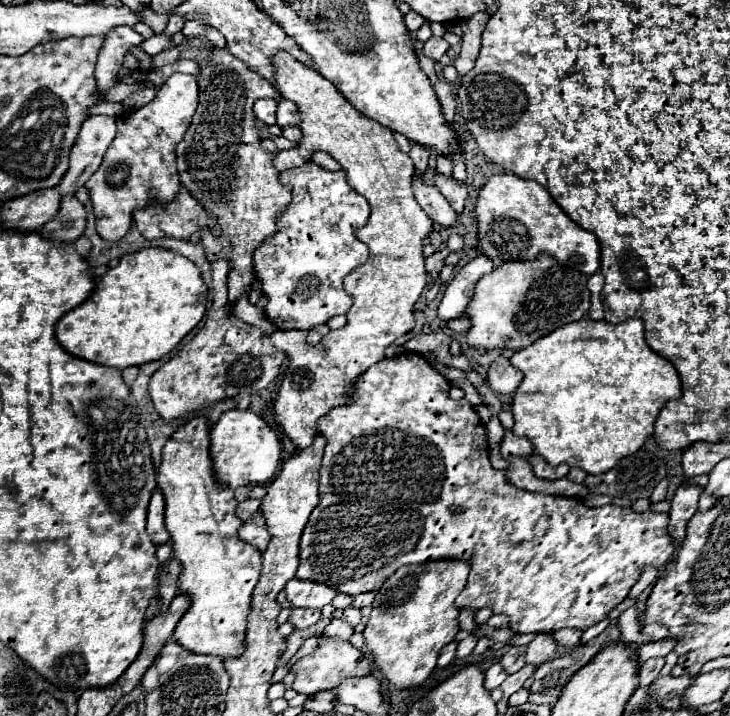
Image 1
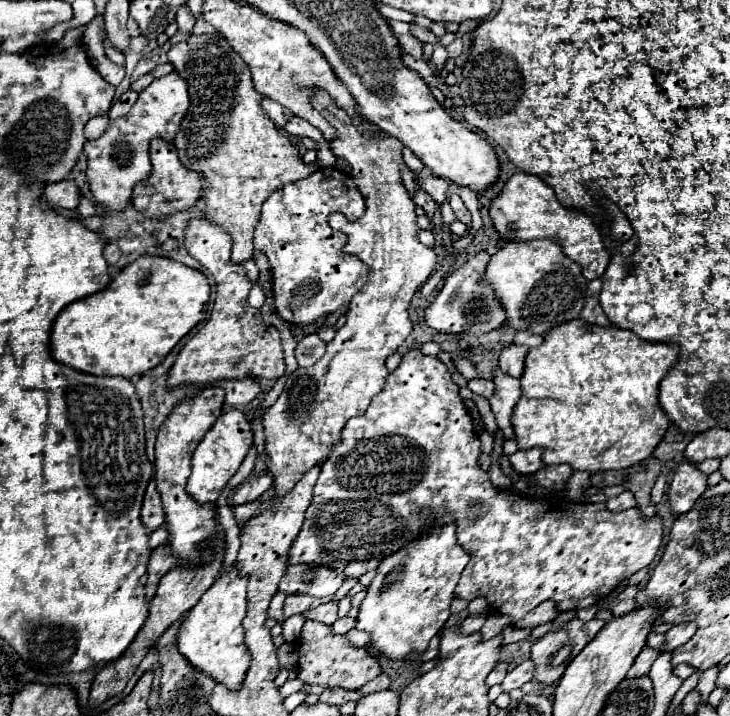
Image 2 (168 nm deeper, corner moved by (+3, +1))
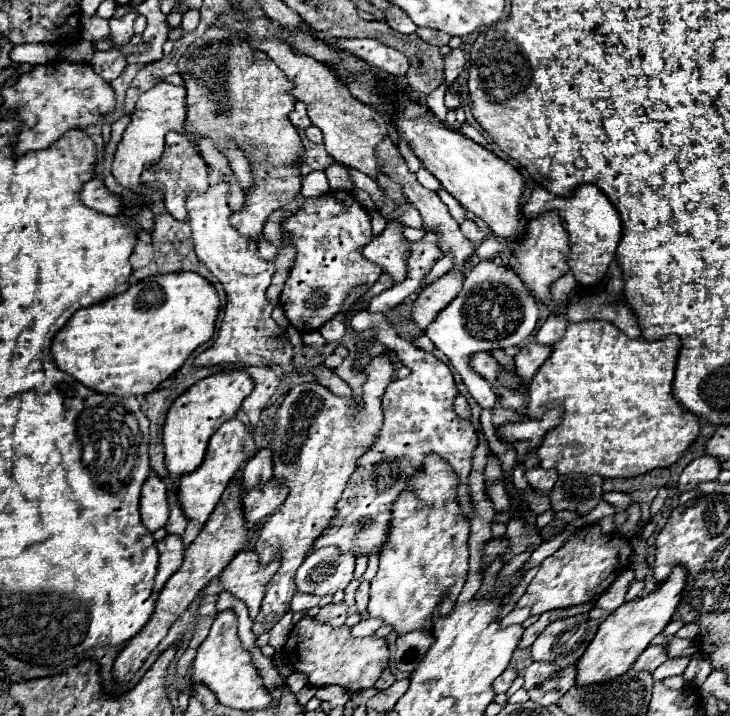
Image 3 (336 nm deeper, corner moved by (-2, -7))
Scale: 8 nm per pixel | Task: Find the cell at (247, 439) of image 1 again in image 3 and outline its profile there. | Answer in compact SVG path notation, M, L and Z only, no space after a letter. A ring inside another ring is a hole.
M229 420L225 422L211 438L209 438L209 446L207 446L207 454L205 454L205 460L203 464L191 472L191 474L185 474L179 482L179 500L181 500L181 508L183 508L183 514L189 518L189 520L197 520L201 524L207 522L207 518L211 516L213 508L217 506L223 490L227 488L227 484L235 478L235 474L241 470L241 466L257 452L255 448L255 440L251 436L251 432L237 420Z

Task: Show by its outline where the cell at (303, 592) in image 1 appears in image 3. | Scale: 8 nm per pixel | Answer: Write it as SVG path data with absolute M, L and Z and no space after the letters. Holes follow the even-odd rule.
M335 546L311 552L297 570L297 592L333 596L335 592L347 588L347 584L353 580L353 570L353 554L341 554Z

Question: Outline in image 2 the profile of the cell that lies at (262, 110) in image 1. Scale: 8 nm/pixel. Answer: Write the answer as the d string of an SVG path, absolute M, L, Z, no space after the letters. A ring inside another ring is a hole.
M270 98L262 100L262 108L268 112L268 116L276 122L278 128L284 128L288 124L288 120L294 116L292 110L288 110L286 106L282 106L282 104L278 104L276 100L270 100Z

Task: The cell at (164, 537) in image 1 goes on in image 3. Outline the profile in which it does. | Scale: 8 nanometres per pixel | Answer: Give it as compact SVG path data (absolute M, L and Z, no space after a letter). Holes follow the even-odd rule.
M151 474L147 478L147 482L143 484L143 490L141 490L141 502L139 502L141 520L143 520L145 528L149 528L149 532L155 532L155 530L163 528L169 520L167 490L159 492L161 486L165 486L163 480L159 476Z

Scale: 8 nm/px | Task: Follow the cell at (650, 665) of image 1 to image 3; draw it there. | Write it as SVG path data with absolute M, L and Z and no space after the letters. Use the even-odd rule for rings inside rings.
M649 646L633 664L633 672L655 672L667 660L667 652L663 646Z

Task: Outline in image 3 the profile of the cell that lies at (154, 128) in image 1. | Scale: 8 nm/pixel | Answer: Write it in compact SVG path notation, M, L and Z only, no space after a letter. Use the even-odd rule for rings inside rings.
M159 82L151 90L143 92L137 100L131 122L125 128L121 142L117 144L117 150L113 156L113 168L111 168L113 178L127 190L137 188L141 172L147 166L153 166L161 158L165 148L165 134L183 132L183 120L185 120L185 86Z

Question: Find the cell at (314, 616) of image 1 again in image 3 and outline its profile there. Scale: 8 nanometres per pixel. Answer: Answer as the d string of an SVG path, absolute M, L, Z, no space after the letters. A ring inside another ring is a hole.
M295 594L293 600L291 600L291 610L293 612L301 612L301 614L307 614L311 612L313 608L321 606L325 600L321 596L313 596L313 594Z

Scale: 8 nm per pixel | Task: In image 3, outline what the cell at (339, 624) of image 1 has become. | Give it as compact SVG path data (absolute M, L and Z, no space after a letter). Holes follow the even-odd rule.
M365 618L365 620L361 620L359 624L355 624L355 626L351 628L351 636L355 636L355 638L371 636L371 634L375 634L375 630L377 630L381 624L383 624L383 622L381 622L379 618Z

